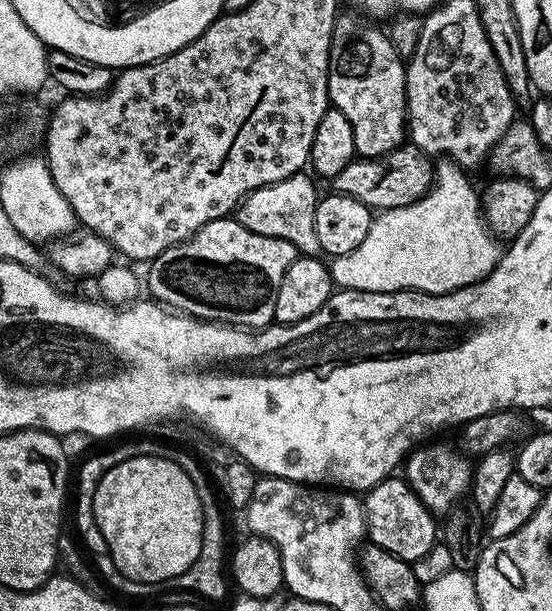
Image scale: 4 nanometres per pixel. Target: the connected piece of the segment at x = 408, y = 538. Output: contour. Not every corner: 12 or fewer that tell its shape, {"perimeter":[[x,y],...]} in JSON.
{"perimeter":[[401,476],[364,495],[370,543],[417,564],[439,522]]}

